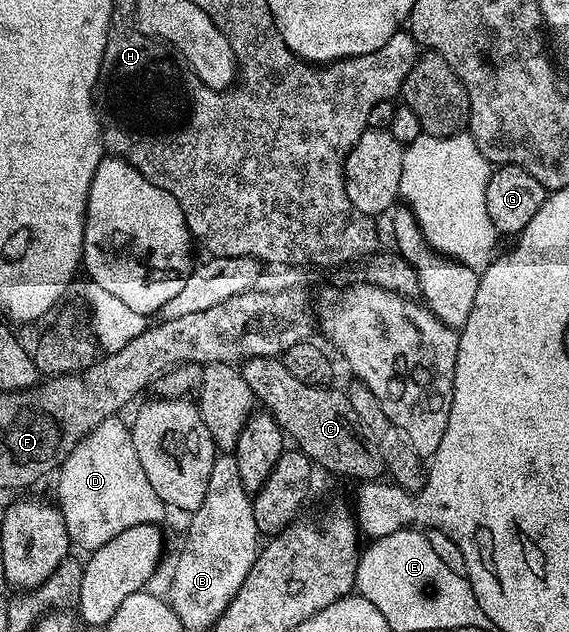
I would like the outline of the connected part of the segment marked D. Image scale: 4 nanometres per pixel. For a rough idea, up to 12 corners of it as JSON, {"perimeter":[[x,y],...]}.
{"perimeter":[[130,425],[95,426],[56,473],[70,541],[86,553],[162,523]]}

